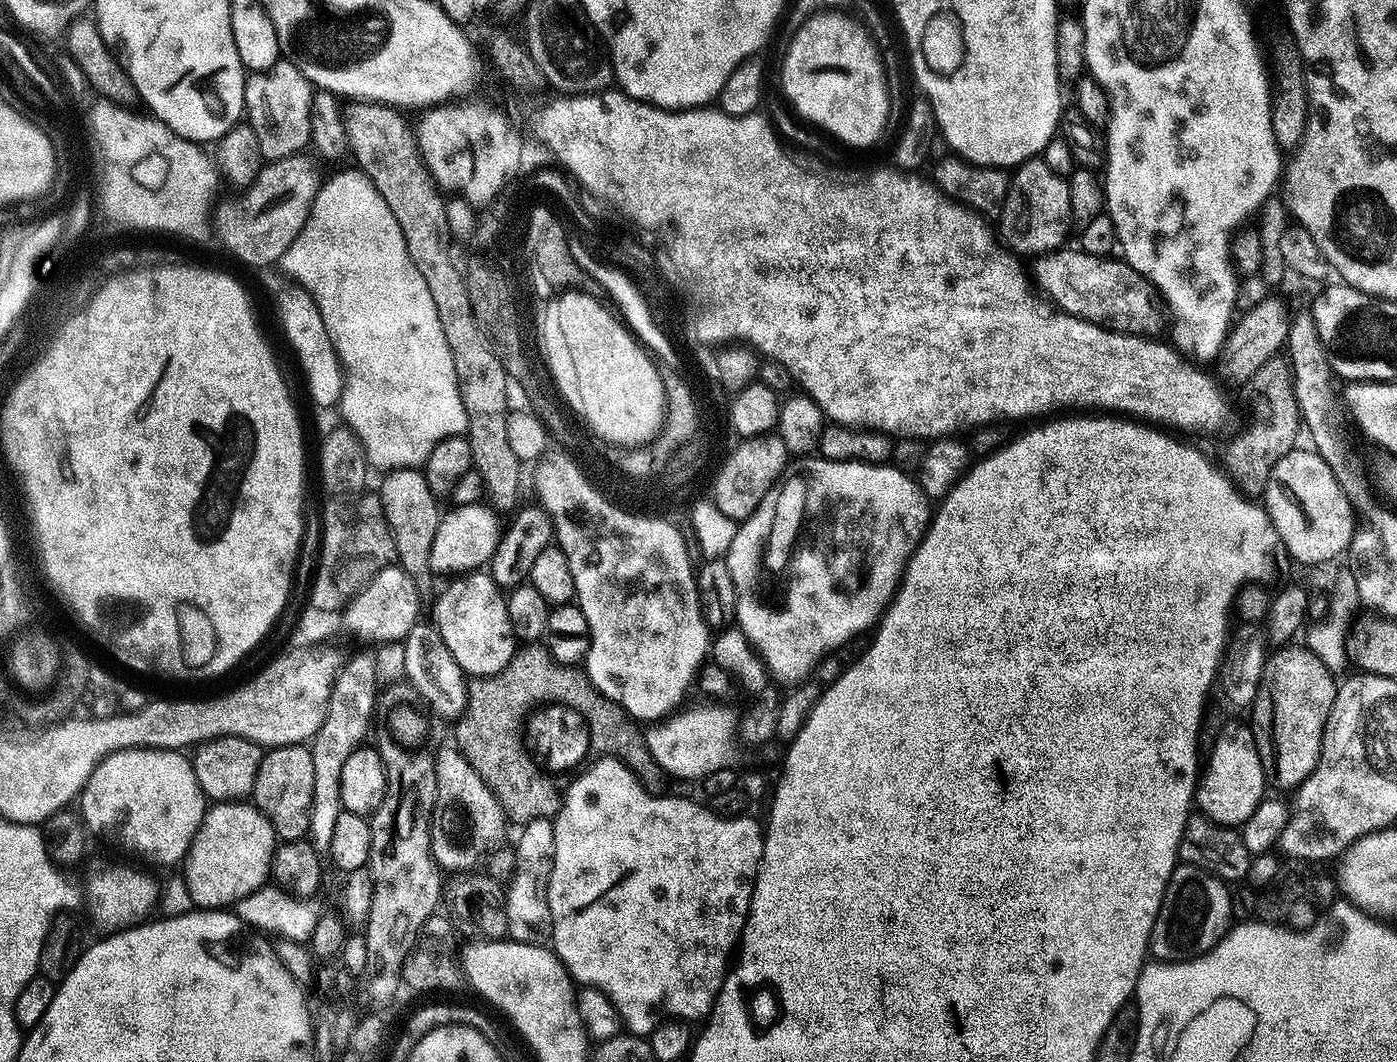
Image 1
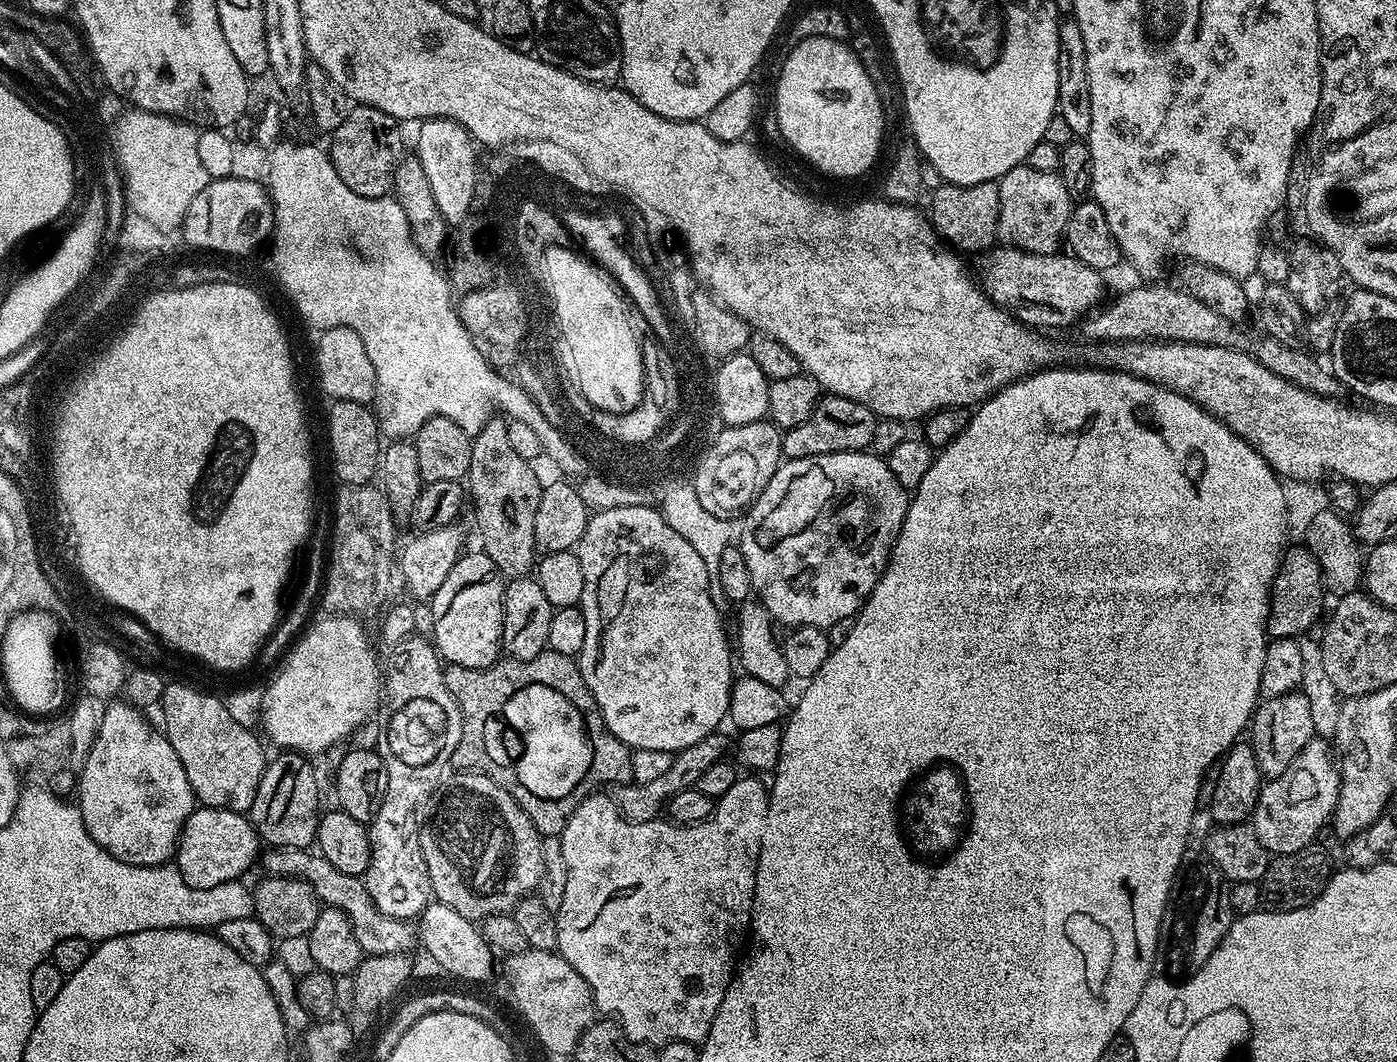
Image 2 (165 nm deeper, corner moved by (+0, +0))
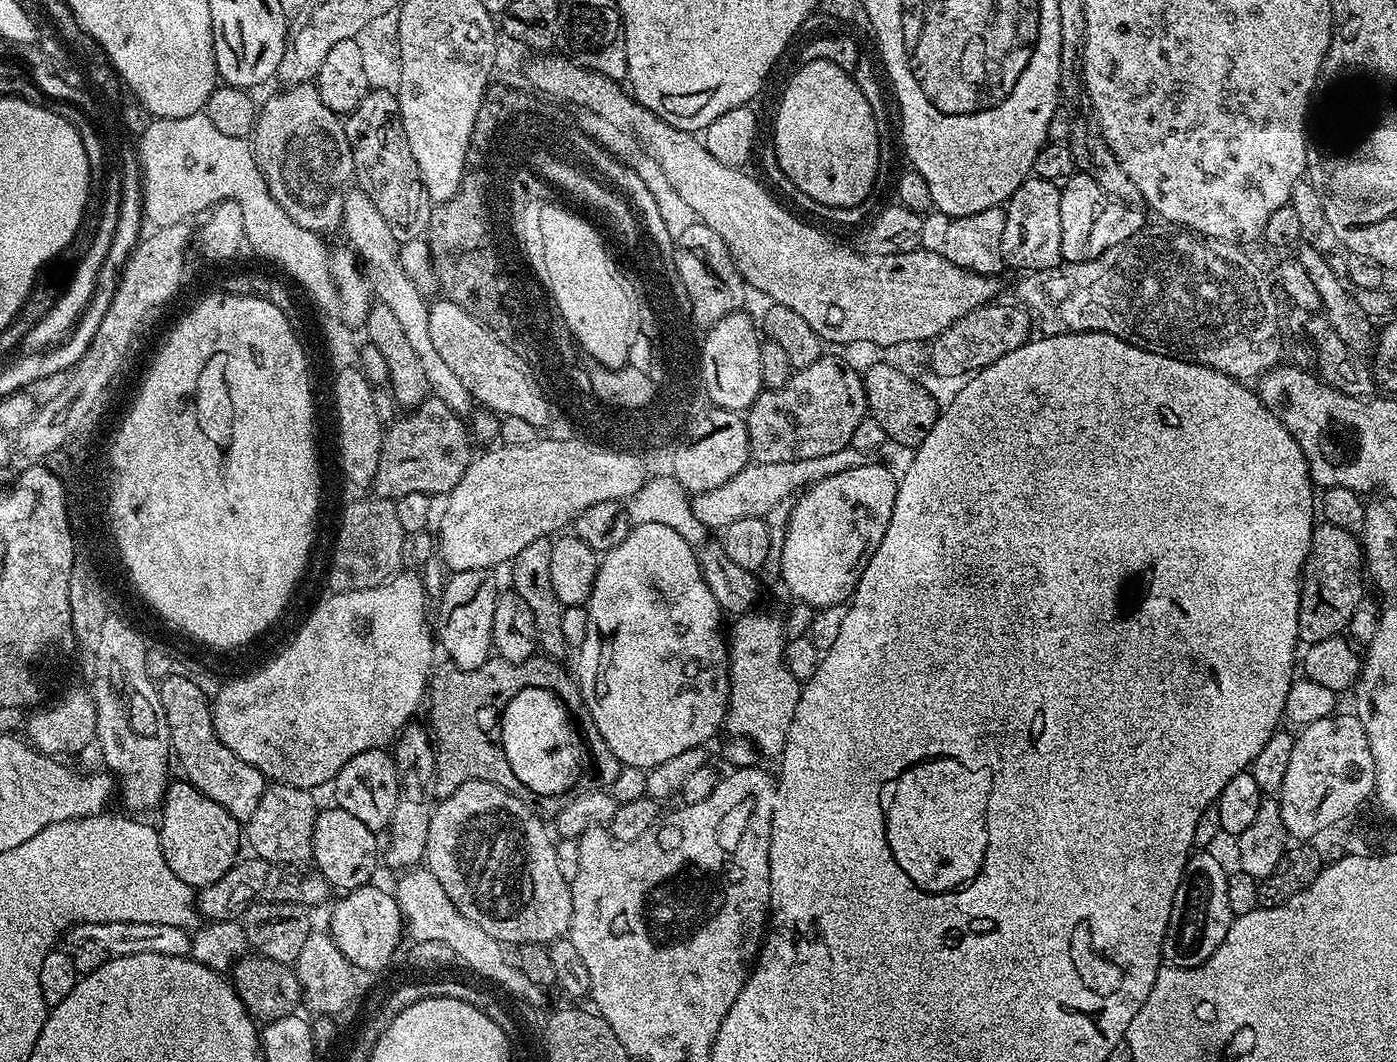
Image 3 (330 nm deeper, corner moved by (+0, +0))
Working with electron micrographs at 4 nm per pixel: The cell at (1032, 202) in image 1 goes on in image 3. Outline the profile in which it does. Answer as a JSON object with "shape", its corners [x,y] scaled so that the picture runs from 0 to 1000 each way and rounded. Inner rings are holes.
{"shape":[[[737,165],[726,179],[719,196],[719,216],[716,240],[722,253],[731,252],[731,257],[745,256],[760,248],[760,198],[759,173]]]}

